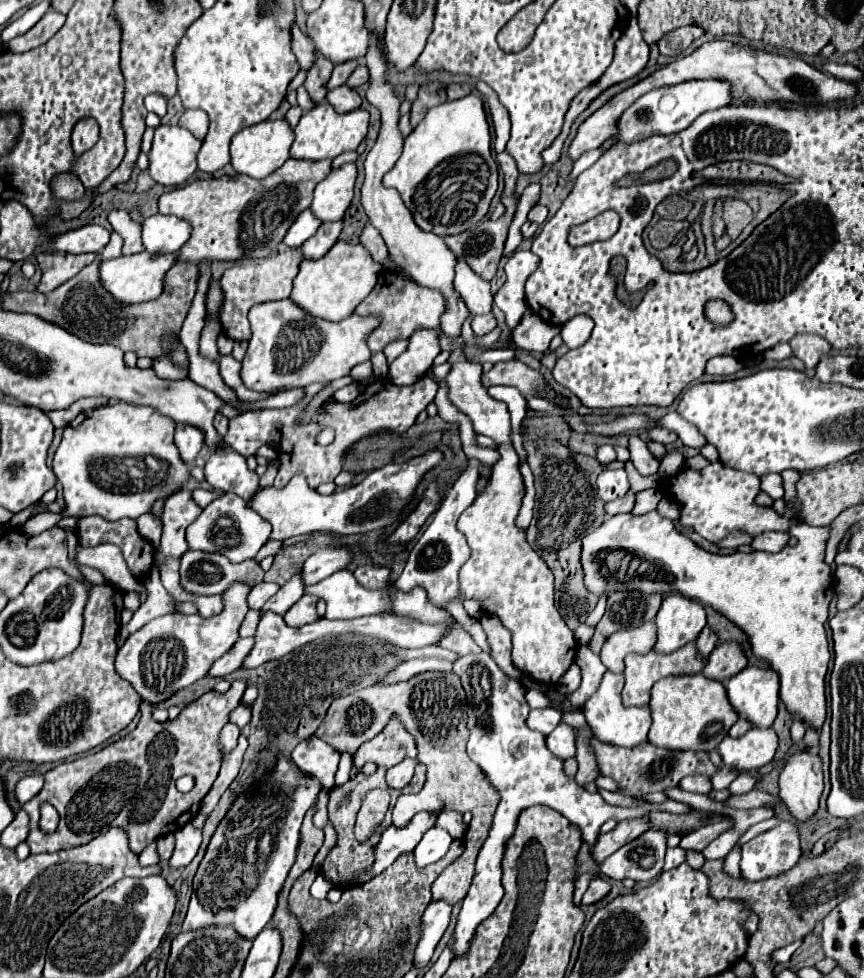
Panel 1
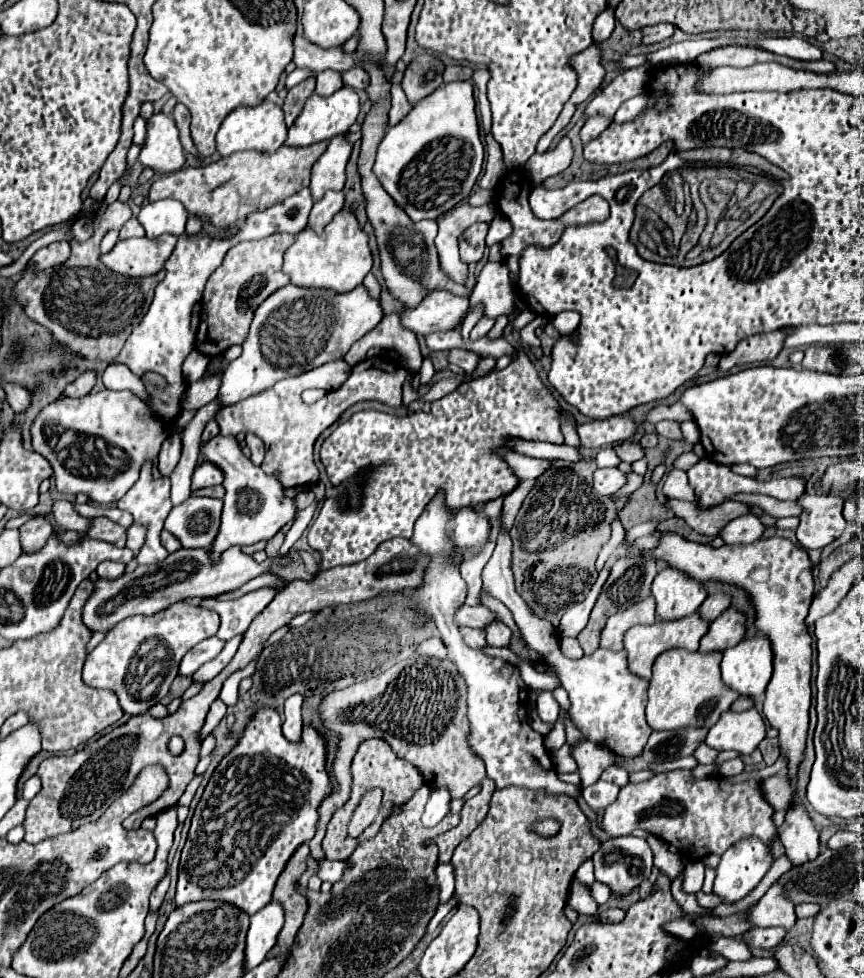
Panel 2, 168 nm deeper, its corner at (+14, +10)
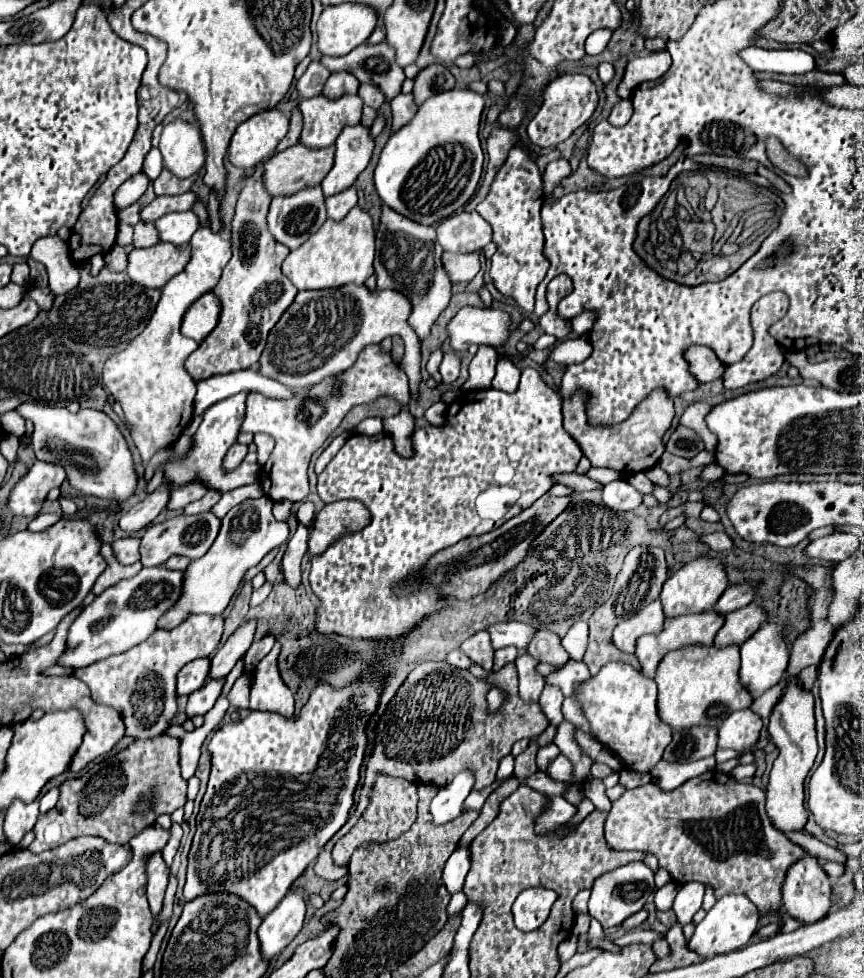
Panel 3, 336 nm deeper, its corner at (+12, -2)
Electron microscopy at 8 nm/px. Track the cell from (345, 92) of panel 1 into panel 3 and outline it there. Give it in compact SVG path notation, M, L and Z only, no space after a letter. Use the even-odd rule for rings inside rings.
M332 72L322 94L328 96L328 98L338 98L338 96L342 96L346 92L356 94L358 86L360 86L360 82L352 74L348 74L348 72Z

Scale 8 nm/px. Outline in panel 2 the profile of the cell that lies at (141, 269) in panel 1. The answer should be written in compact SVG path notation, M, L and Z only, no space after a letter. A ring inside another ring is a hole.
M162 234L160 238L146 240L146 238L128 238L120 240L108 254L102 254L100 260L112 272L122 276L152 276L164 268L164 262L174 250L176 236Z

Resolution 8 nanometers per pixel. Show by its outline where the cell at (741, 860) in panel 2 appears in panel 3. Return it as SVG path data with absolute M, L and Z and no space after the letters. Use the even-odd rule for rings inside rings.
M728 894L720 898L714 908L706 914L706 918L696 926L692 938L688 940L688 950L696 952L702 958L712 958L716 954L728 954L732 950L742 948L744 944L750 942L758 926L758 912L756 906L746 898L746 896L734 896Z

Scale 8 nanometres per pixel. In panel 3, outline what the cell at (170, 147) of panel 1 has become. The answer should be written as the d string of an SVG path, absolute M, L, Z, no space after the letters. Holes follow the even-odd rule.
M174 120L164 126L160 138L164 166L178 178L188 178L204 166L204 142L194 122Z

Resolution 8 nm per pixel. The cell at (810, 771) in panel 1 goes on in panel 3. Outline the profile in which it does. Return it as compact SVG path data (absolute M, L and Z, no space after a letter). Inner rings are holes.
M804 858L788 870L782 886L782 908L802 924L812 924L828 916L832 908L830 878L816 860Z

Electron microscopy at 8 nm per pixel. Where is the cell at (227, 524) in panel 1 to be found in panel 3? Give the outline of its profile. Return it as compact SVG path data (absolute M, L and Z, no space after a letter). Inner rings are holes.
M212 512L196 514L196 516L174 516L162 524L152 524L148 530L144 530L144 536L140 540L140 554L142 554L142 566L160 566L166 564L170 556L188 556L190 560L196 560L208 552L214 538L220 530L220 518Z

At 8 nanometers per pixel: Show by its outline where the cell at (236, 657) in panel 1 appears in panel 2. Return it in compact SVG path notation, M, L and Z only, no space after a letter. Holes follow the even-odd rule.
M216 636L208 638L208 640L202 640L202 644L194 646L184 658L182 658L182 664L180 664L180 674L182 676L192 676L202 664L210 662L212 658L216 658L220 654L220 650L224 648L224 640L218 640Z

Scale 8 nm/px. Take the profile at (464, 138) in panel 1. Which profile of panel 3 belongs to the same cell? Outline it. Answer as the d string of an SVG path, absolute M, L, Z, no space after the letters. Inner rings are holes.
M452 88L426 100L416 116L390 136L374 170L380 200L418 224L432 226L464 206L476 192L482 174L482 146L478 138L486 100L470 88Z

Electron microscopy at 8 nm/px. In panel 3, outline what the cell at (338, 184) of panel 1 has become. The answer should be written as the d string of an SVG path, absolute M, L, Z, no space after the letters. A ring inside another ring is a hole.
M362 122L344 128L336 140L336 162L328 176L322 180L324 196L338 194L354 184L358 174L368 166L374 150L370 128Z

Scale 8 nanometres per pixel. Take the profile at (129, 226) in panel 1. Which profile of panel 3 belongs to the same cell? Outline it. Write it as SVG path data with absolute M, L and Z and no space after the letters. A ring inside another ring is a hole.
M138 222L134 226L134 248L148 248L160 242L156 226L150 222Z

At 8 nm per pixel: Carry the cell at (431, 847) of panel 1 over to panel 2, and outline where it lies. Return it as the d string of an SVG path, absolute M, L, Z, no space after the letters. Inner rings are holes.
M446 788L432 790L432 796L430 796L430 800L426 804L426 810L422 814L422 824L426 828L436 826L448 814L448 802L450 802L450 794L448 794Z

